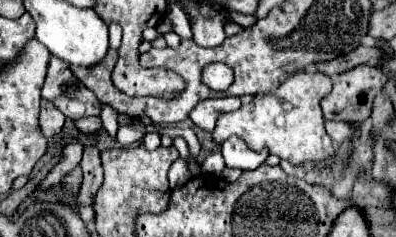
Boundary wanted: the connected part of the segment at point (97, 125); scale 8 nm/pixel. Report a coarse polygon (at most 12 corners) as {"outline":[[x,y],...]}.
{"outline":[[99,117],[81,118],[76,127],[84,133],[102,128]]}

